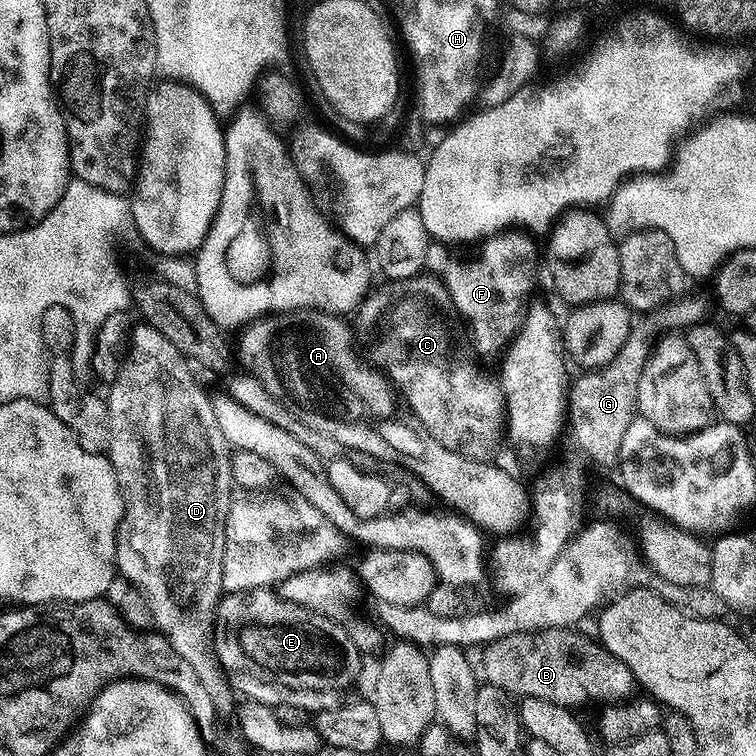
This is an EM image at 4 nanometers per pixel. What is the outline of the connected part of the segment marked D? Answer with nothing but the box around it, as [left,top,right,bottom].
[106,322,238,717]

